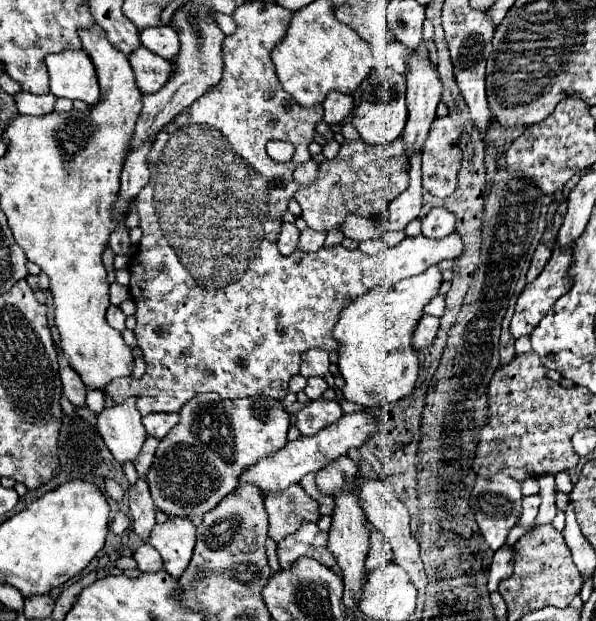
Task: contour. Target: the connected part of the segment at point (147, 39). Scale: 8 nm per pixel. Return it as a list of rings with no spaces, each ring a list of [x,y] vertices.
[[[156,26],[156,28],[144,28],[140,32],[142,44],[152,50],[154,54],[162,58],[172,58],[178,54],[178,34],[172,30],[172,26]]]

